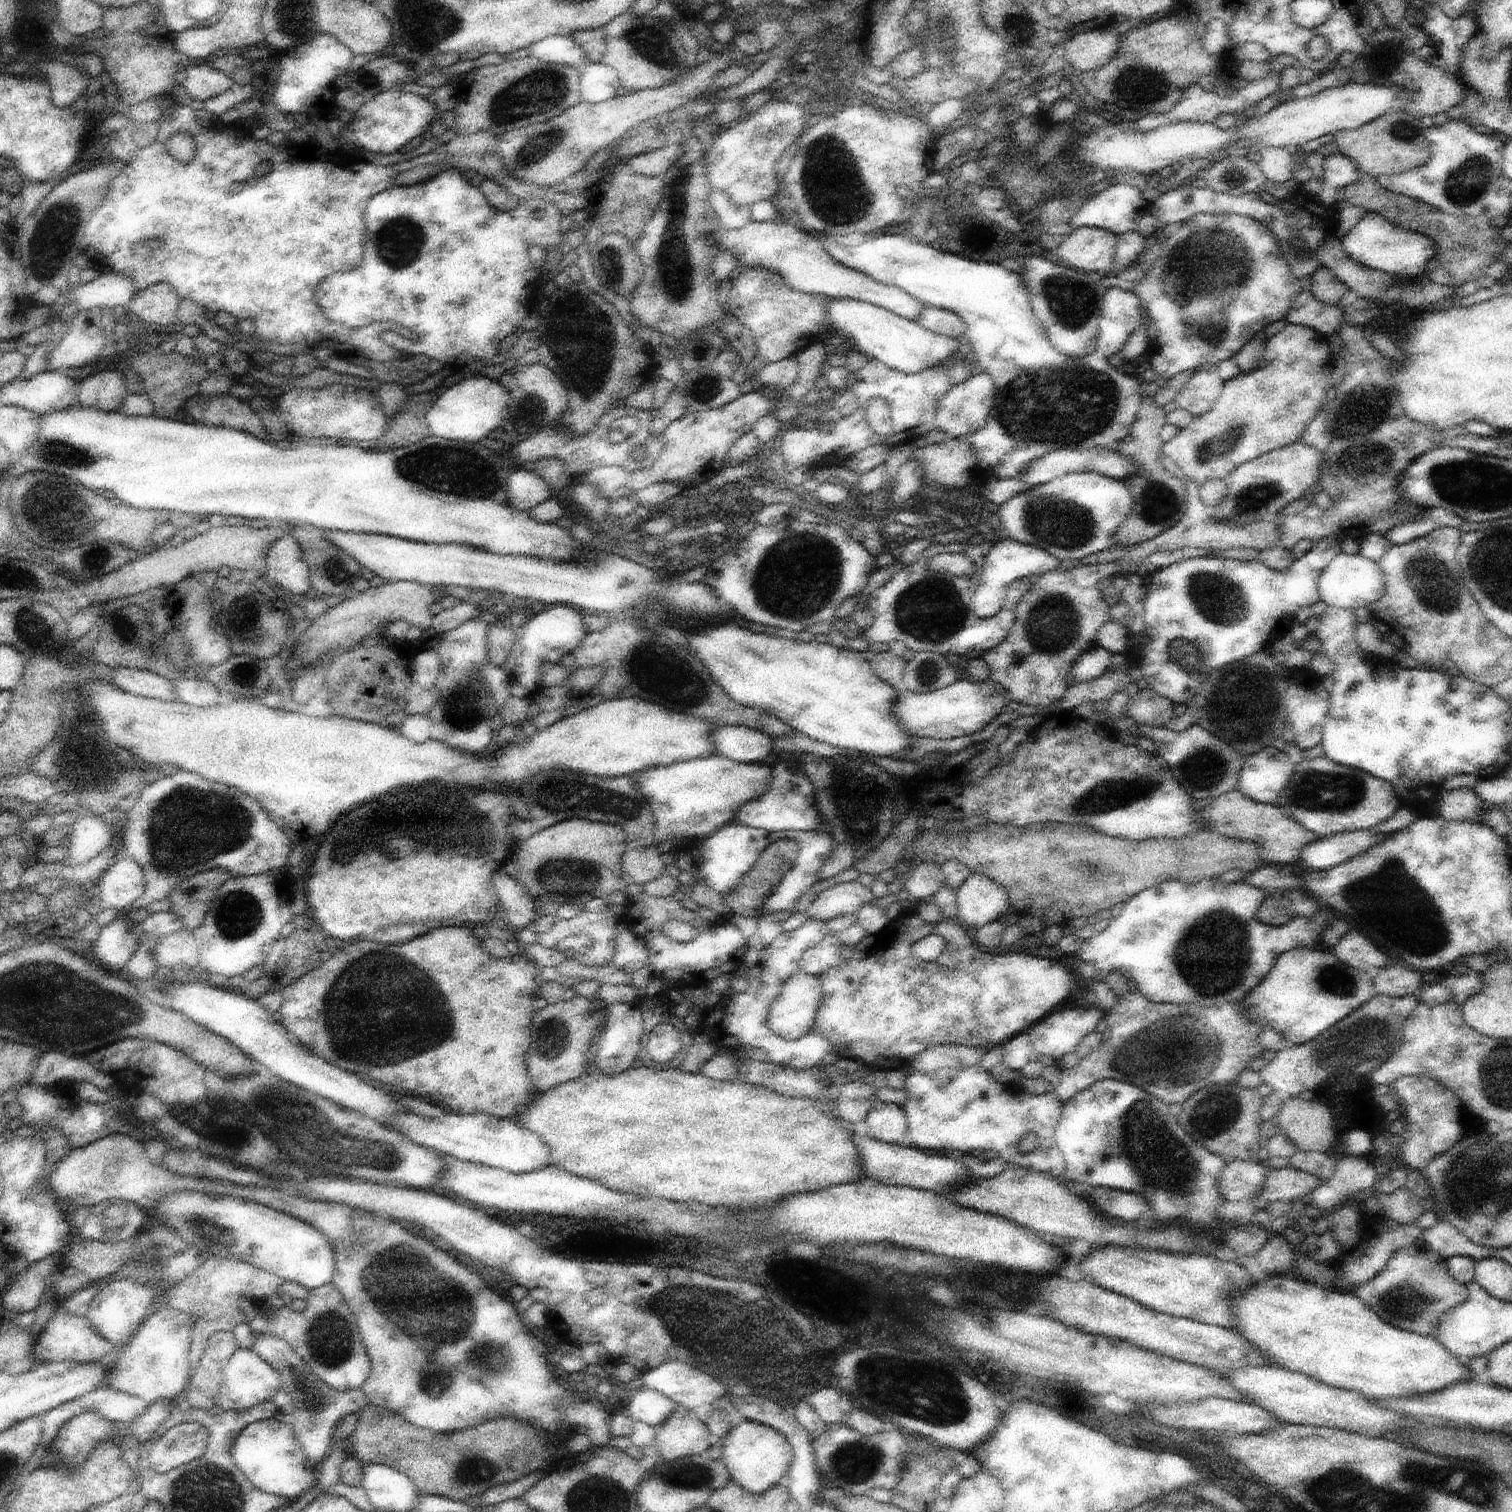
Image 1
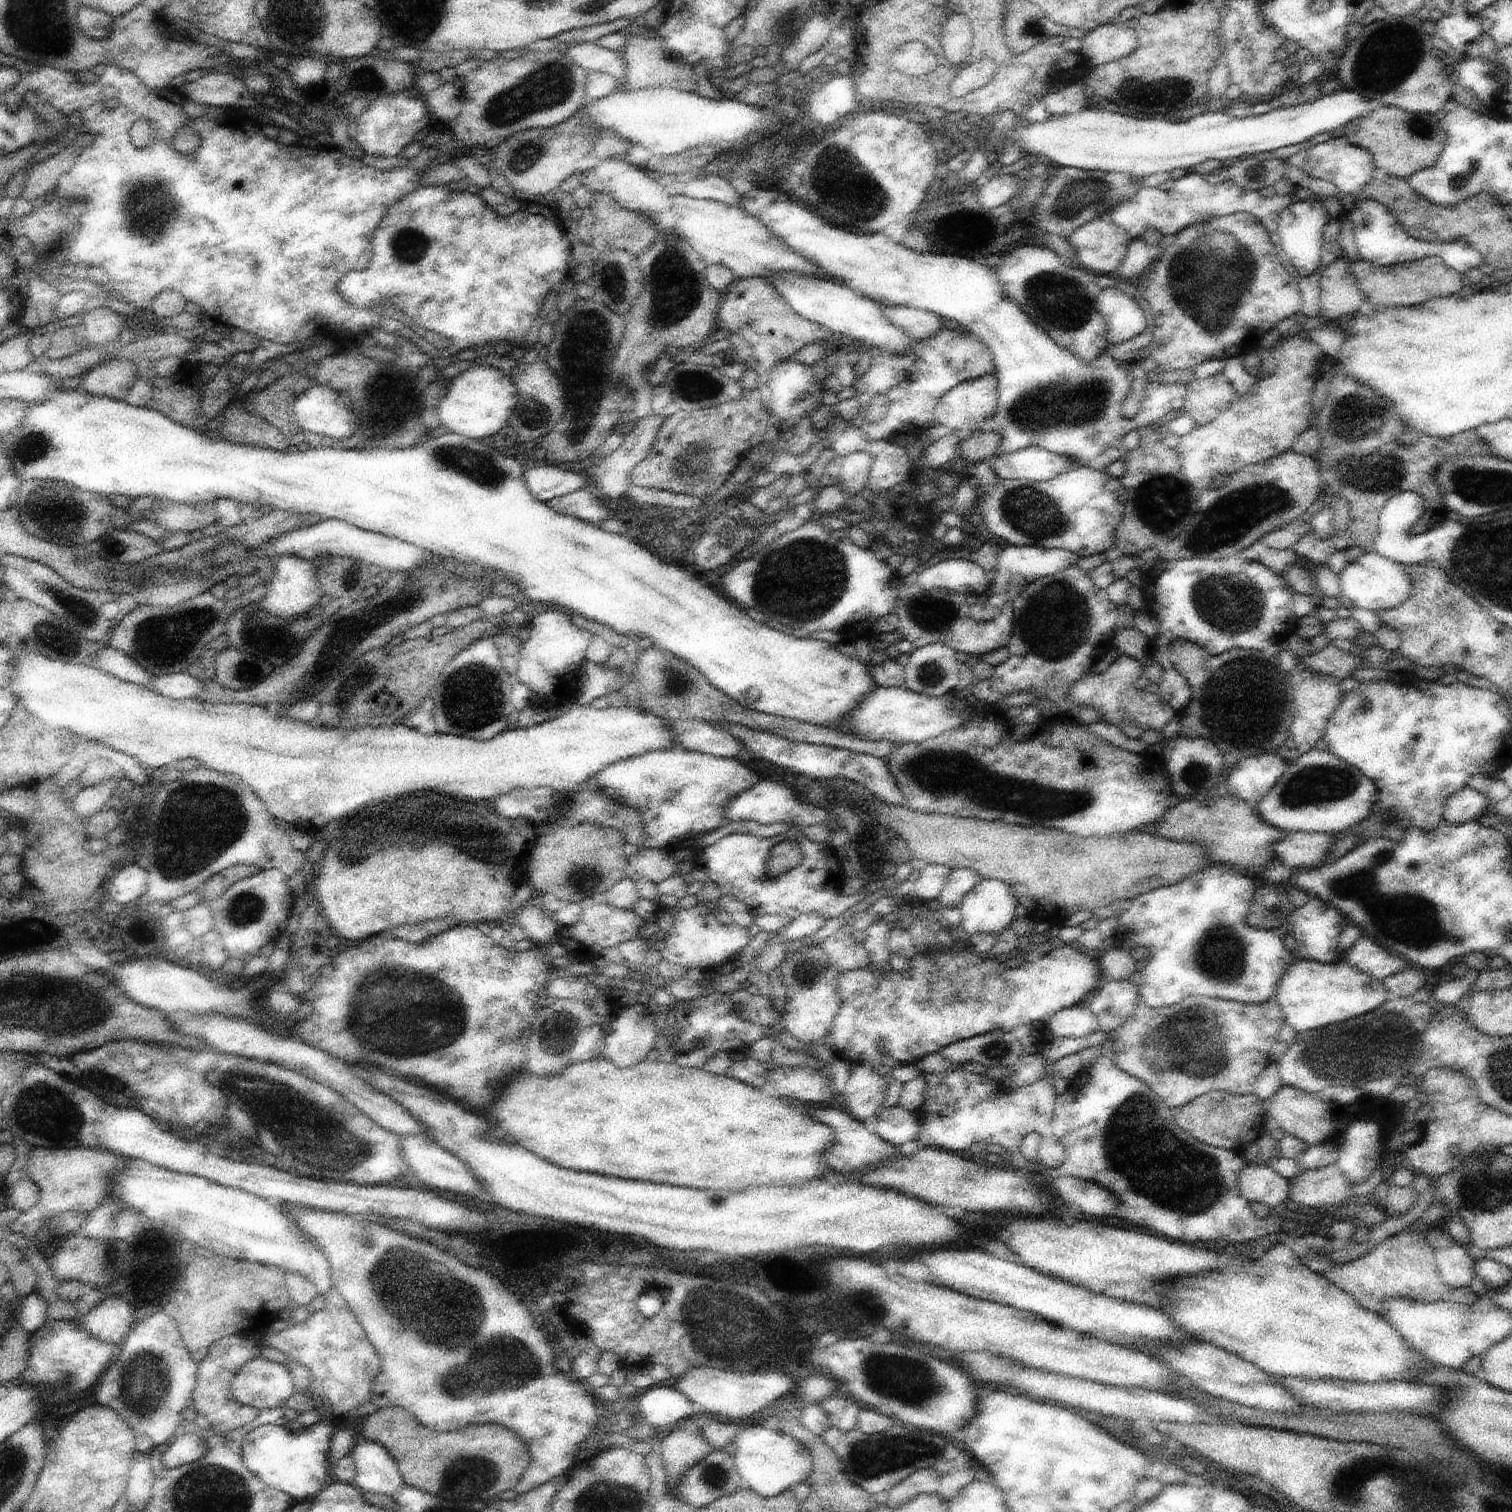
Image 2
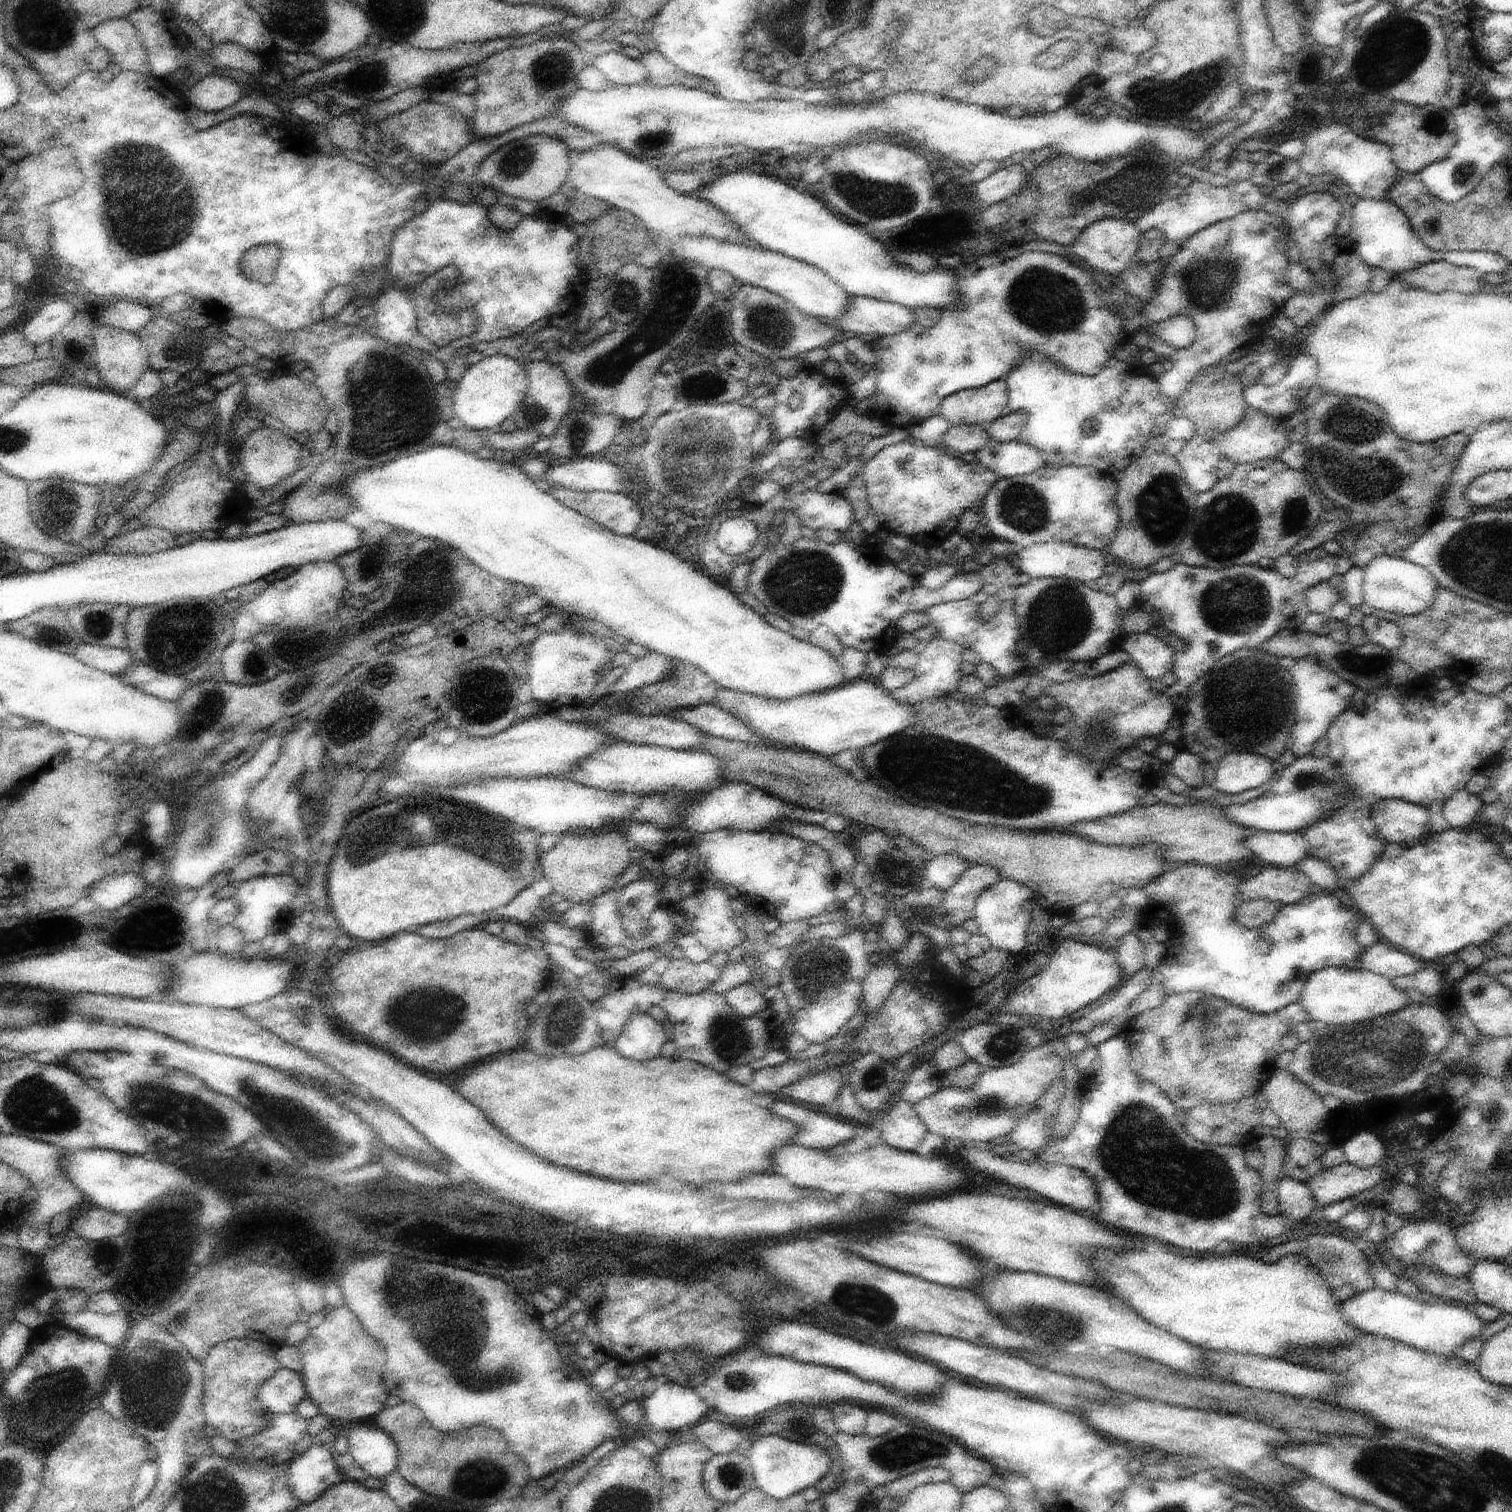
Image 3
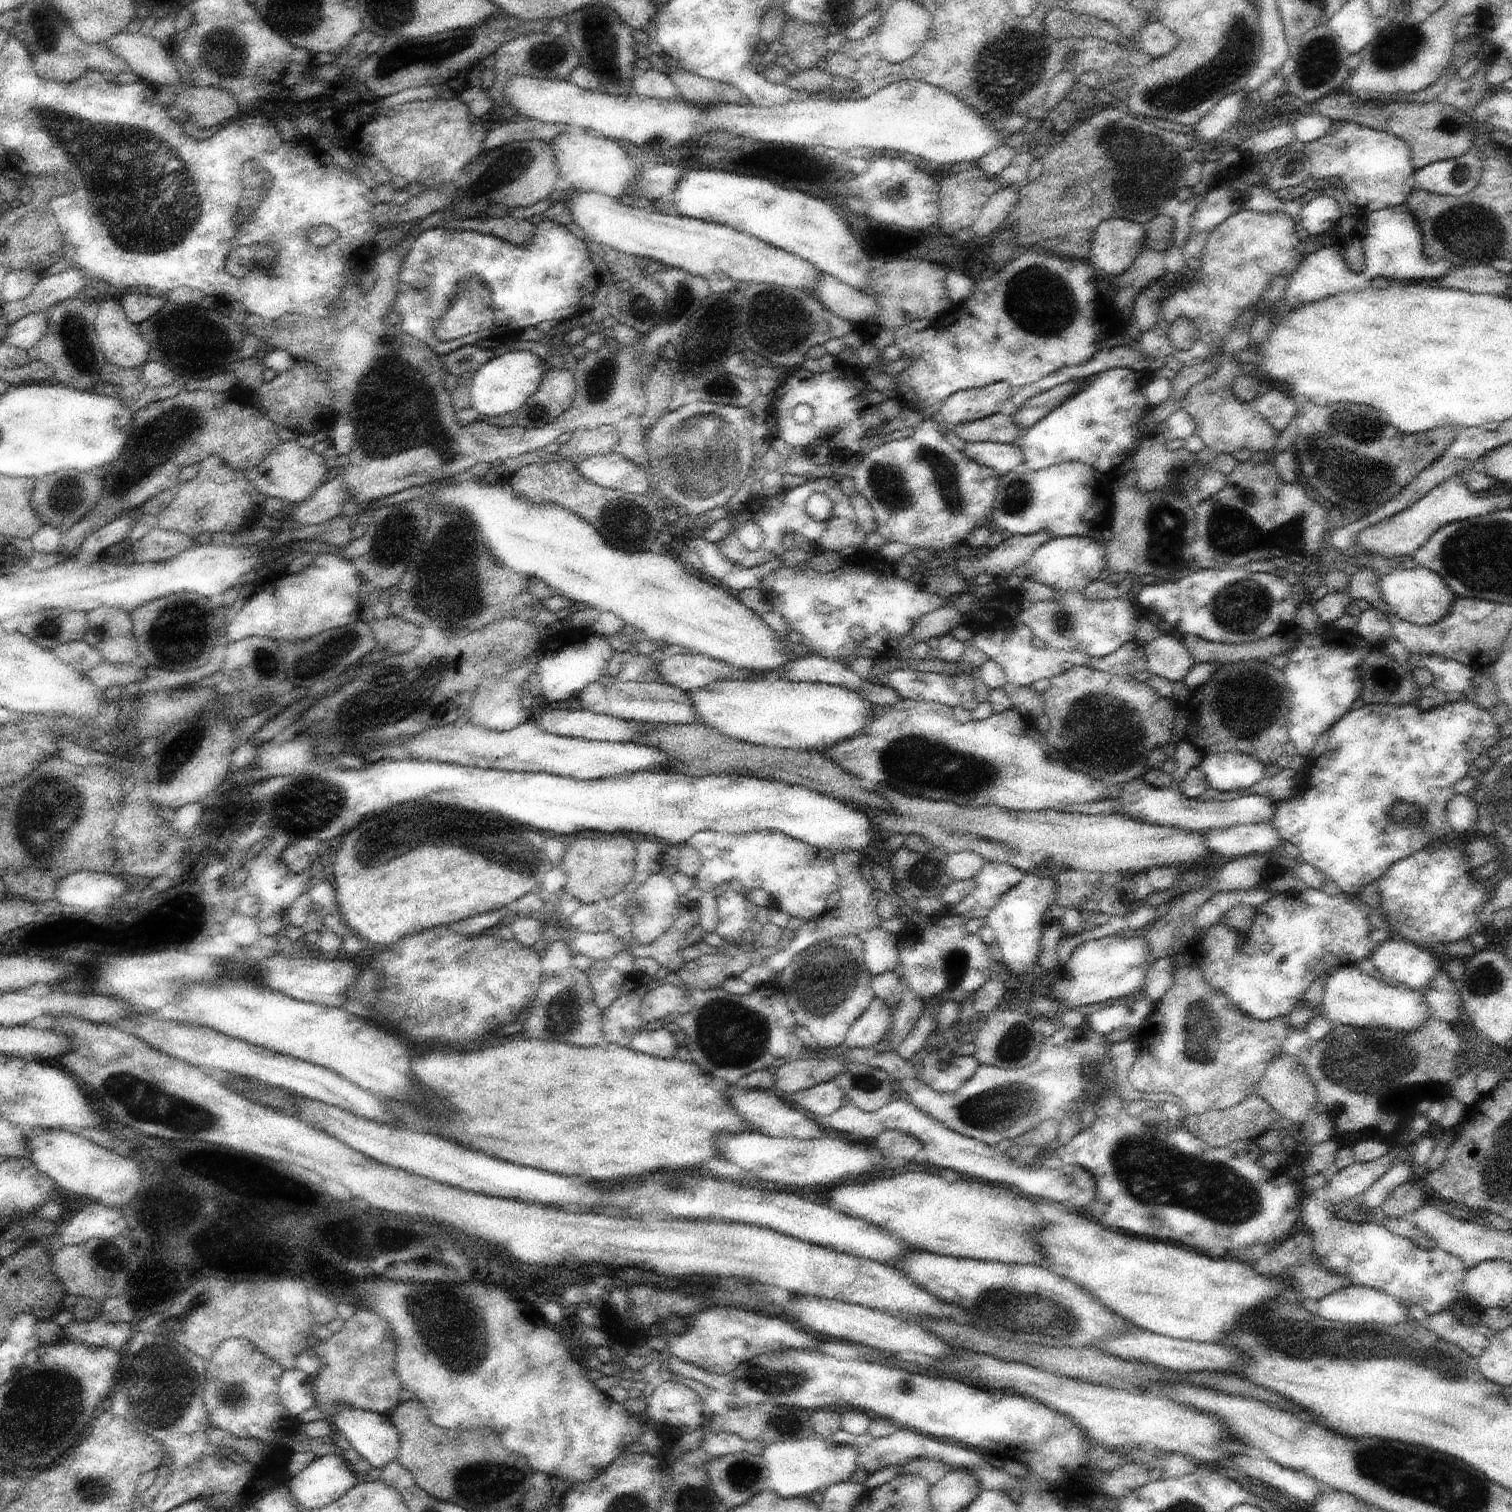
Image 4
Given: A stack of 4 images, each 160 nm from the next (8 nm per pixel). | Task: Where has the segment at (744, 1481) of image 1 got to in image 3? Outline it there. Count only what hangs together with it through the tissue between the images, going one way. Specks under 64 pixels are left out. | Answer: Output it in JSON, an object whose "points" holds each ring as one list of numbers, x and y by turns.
{"points":[[770,1435,752,1438,751,1449,746,1452,757,1486,777,1499,785,1499,804,1488,815,1486,831,1472,832,1457,825,1448,815,1444,802,1444,781,1436]]}

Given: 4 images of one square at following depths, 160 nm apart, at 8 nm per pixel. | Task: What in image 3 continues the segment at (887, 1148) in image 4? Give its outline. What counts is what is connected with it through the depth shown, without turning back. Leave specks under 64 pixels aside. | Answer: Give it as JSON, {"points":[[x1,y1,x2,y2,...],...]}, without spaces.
{"points":[[904,1099,884,1110,879,1127,880,1136,886,1144,908,1152,916,1152,928,1134,913,1104]]}

